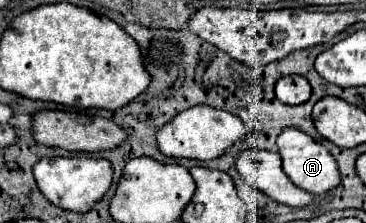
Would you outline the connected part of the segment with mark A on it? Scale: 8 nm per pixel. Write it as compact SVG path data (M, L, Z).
M285 128L277 136L277 152L283 160L285 174L301 190L307 190L309 194L323 194L339 184L339 168L337 168L335 158L305 132L301 132L297 128Z

